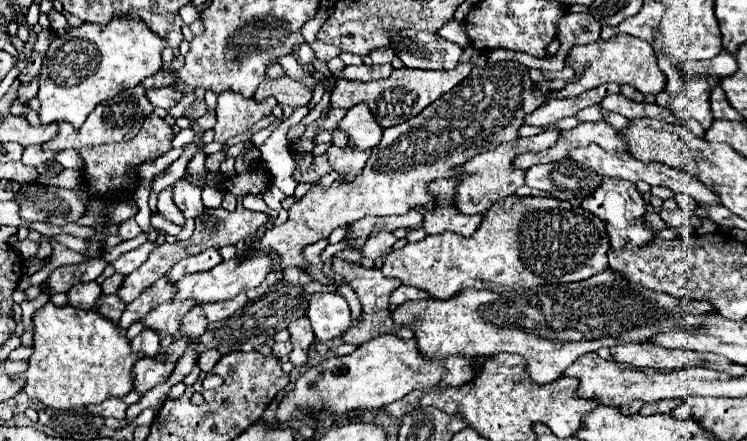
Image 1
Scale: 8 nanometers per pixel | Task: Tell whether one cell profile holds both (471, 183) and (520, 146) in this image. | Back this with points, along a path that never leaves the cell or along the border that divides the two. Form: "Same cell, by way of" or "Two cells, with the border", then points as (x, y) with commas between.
Same cell, by way of (492, 165)

